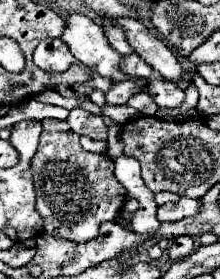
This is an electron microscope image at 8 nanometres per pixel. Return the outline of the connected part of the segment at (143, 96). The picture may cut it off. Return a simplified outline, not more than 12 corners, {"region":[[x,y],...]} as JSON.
{"region":[[139,92],[127,102],[145,116],[155,116],[157,104],[147,92]]}

